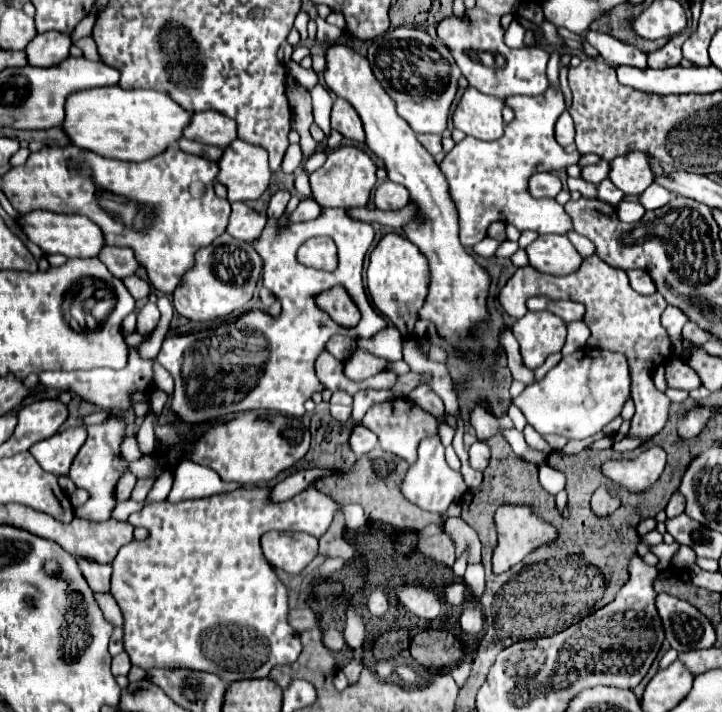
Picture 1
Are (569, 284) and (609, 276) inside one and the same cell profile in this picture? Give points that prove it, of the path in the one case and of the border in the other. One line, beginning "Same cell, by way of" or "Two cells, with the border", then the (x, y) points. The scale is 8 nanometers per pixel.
Same cell, by way of (591, 295)

